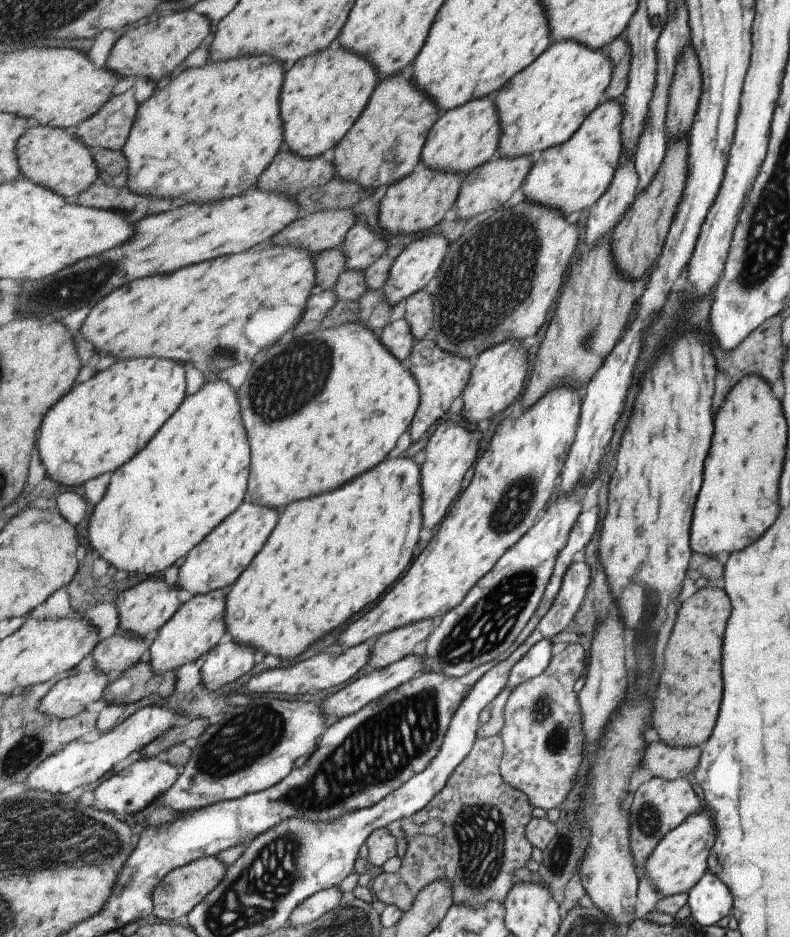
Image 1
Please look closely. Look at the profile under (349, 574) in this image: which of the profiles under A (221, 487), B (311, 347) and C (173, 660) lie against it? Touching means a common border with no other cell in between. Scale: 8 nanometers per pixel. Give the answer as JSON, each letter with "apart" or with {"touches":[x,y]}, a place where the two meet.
{"A":"apart","B":{"touches":[342,486]},"C":{"touches":[226,611]}}

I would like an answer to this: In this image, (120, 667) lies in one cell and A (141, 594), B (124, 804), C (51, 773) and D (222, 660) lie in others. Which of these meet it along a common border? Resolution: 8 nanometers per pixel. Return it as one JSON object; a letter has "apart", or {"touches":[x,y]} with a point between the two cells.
{"A":{"touches":[132,633]},"B":"apart","C":"apart","D":"apart"}

